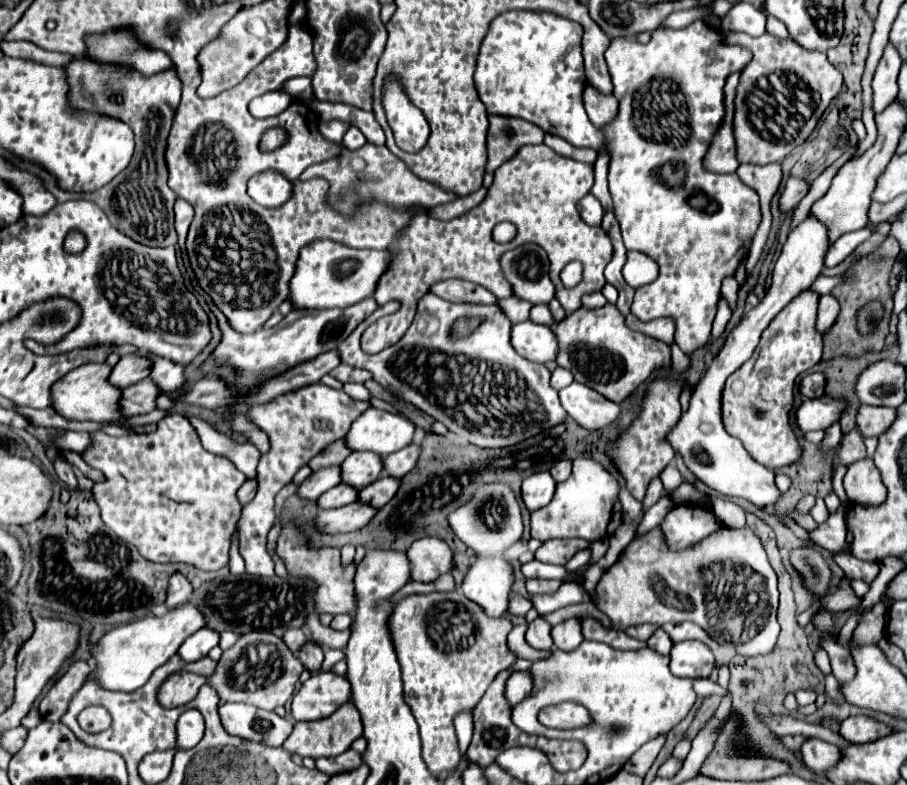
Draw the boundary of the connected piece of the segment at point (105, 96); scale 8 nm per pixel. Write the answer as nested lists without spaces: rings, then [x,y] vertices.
[[[74,60],[70,64],[64,64],[66,76],[68,76],[68,104],[72,104],[72,112],[82,112],[82,110],[94,110],[100,108],[102,112],[98,114],[106,114],[110,118],[118,118],[124,124],[128,124],[134,132],[134,140],[136,140],[136,148],[134,148],[134,156],[132,162],[128,164],[128,168],[124,172],[120,172],[112,182],[104,184],[104,188],[98,188],[96,192],[88,192],[88,194],[74,194],[74,192],[58,192],[56,198],[58,202],[68,202],[68,200],[90,200],[96,202],[106,216],[110,218],[110,222],[124,234],[128,234],[130,238],[134,238],[140,244],[146,246],[170,246],[176,244],[178,236],[176,236],[176,228],[174,228],[174,202],[176,202],[176,194],[172,192],[172,188],[168,188],[168,166],[164,160],[164,152],[166,152],[166,138],[168,138],[178,102],[180,102],[180,80],[176,76],[174,70],[166,70],[160,74],[154,74],[150,78],[142,76],[138,70],[130,70],[128,74],[120,74],[116,70],[108,70],[102,68],[102,64],[94,64],[92,60]]]

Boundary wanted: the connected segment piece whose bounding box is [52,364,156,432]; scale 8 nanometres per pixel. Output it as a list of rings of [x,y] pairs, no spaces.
[[[84,364],[72,372],[68,372],[64,378],[60,378],[52,386],[52,400],[54,400],[54,410],[62,414],[68,420],[92,420],[92,422],[112,422],[122,428],[130,428],[132,432],[154,432],[156,424],[144,426],[130,426],[126,424],[126,418],[120,408],[120,396],[122,390],[112,386],[108,382],[112,368],[108,364]]]

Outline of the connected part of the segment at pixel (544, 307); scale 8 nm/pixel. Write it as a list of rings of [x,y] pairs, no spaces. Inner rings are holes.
[[[534,304],[532,312],[530,312],[530,320],[534,320],[536,324],[552,324],[552,314],[548,304]]]

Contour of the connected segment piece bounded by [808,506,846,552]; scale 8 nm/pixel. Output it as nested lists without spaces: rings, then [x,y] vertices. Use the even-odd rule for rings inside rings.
[[[842,506],[836,514],[832,514],[826,522],[818,524],[812,532],[808,532],[810,540],[814,540],[816,544],[820,544],[826,550],[832,552],[840,552],[842,548],[846,548],[844,542],[844,516],[842,516]]]

